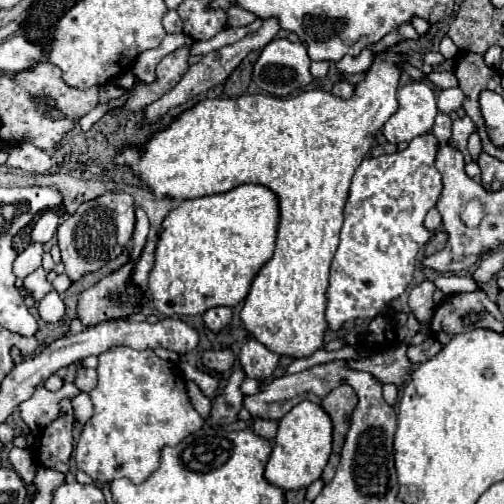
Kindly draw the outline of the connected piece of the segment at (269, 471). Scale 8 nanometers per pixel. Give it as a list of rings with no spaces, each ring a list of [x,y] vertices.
[[[312,401],[298,403],[290,413],[286,413],[278,423],[278,433],[274,437],[272,455],[266,463],[264,477],[268,483],[288,491],[288,489],[304,489],[316,479],[320,479],[322,469],[328,463],[332,451],[332,423],[326,411]]]

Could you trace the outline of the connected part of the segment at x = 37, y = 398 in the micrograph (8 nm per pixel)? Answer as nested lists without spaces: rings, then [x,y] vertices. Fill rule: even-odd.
[[[65,383],[64,387],[56,393],[40,387],[38,391],[34,391],[34,395],[24,401],[18,411],[22,415],[22,421],[32,429],[32,431],[42,431],[42,427],[50,425],[58,413],[60,413],[60,401],[64,398],[72,399],[76,397],[80,391],[74,383]]]

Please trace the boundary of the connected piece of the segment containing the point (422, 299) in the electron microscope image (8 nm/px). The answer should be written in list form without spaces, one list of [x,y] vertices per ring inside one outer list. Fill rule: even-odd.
[[[422,281],[420,285],[416,285],[410,295],[408,295],[408,305],[410,311],[414,313],[414,317],[418,319],[418,323],[430,323],[434,311],[436,311],[436,303],[432,299],[436,287],[432,281]]]

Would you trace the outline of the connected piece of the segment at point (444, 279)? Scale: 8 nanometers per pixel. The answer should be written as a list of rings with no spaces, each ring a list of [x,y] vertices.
[[[440,275],[438,279],[434,279],[436,287],[450,295],[450,293],[470,293],[470,291],[478,291],[480,285],[470,279],[470,277],[458,277],[458,275]]]

